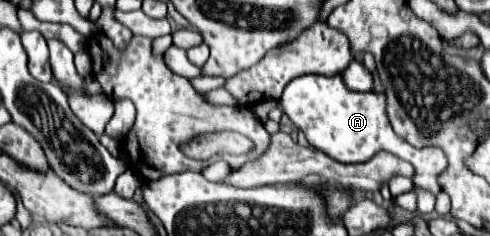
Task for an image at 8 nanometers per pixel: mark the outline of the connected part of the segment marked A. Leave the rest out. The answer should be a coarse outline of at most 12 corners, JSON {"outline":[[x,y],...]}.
{"outline":[[342,74],[288,82],[282,108],[338,162],[378,150],[408,160],[414,186],[440,192],[446,156],[392,130],[384,94]]}

